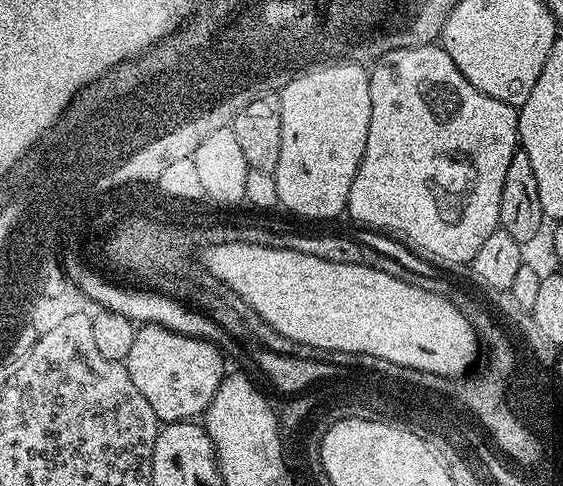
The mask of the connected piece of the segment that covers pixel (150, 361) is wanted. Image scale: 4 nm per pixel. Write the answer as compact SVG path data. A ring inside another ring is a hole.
M142 324L123 364L131 375L131 383L151 403L158 422L166 423L193 421L204 414L227 375L225 362L220 349L203 338L188 337L155 324Z

